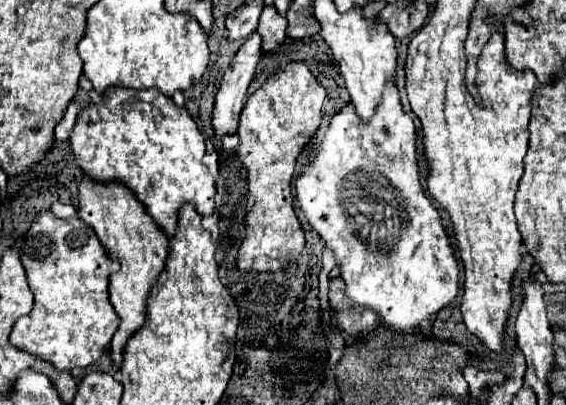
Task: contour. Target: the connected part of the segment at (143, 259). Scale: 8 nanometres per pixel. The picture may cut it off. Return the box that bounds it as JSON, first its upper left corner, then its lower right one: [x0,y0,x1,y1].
[79,179,169,369]

